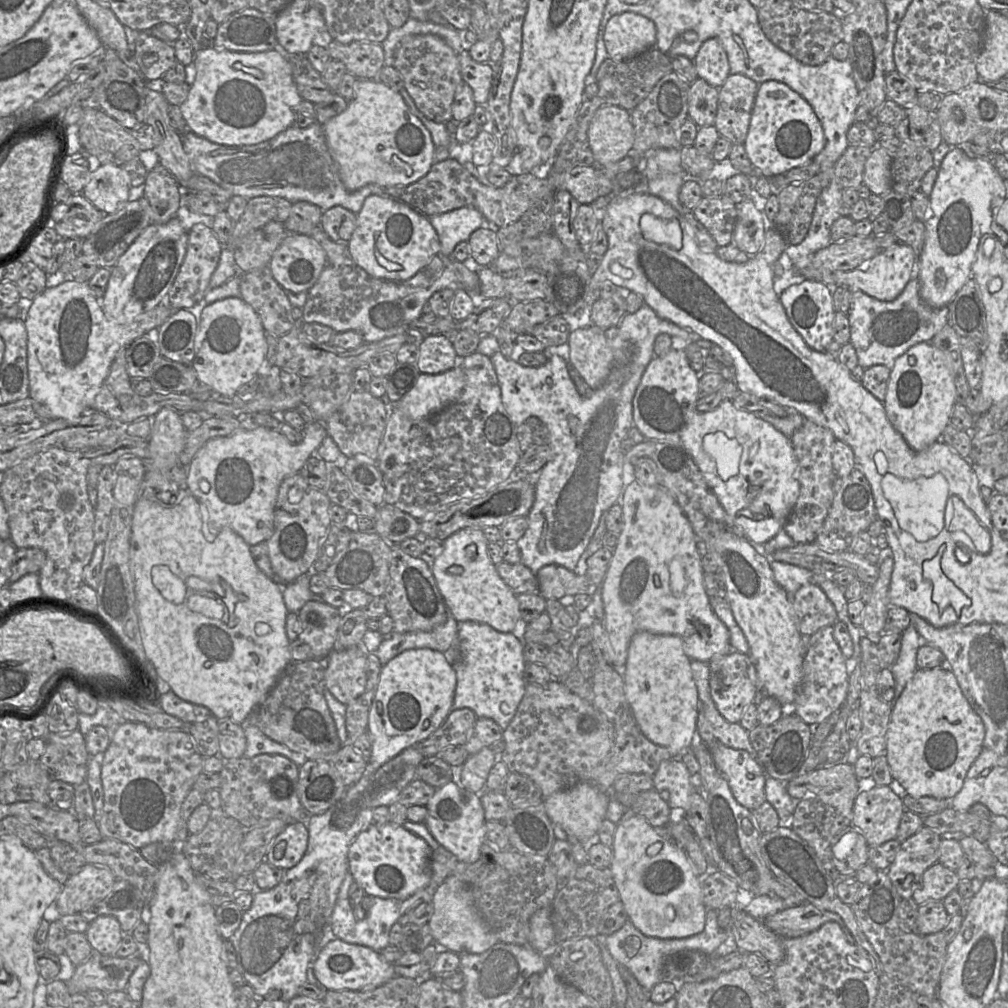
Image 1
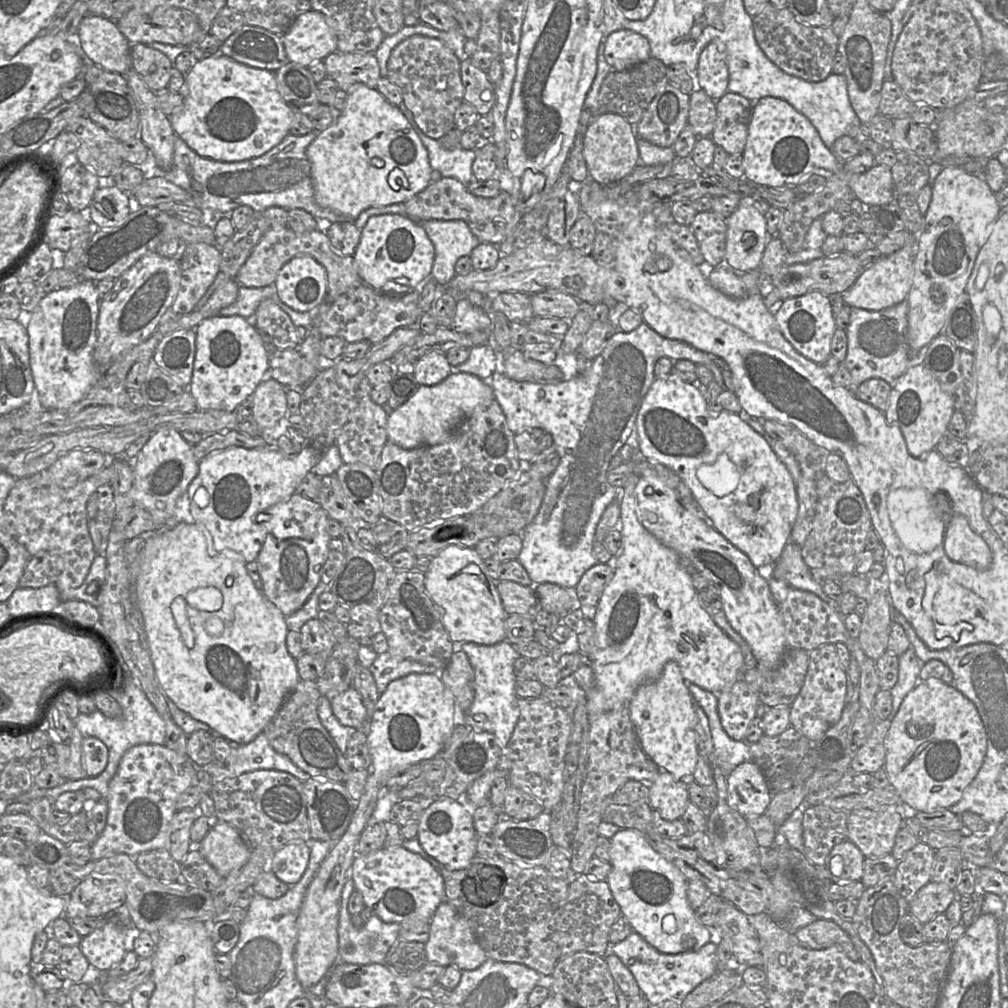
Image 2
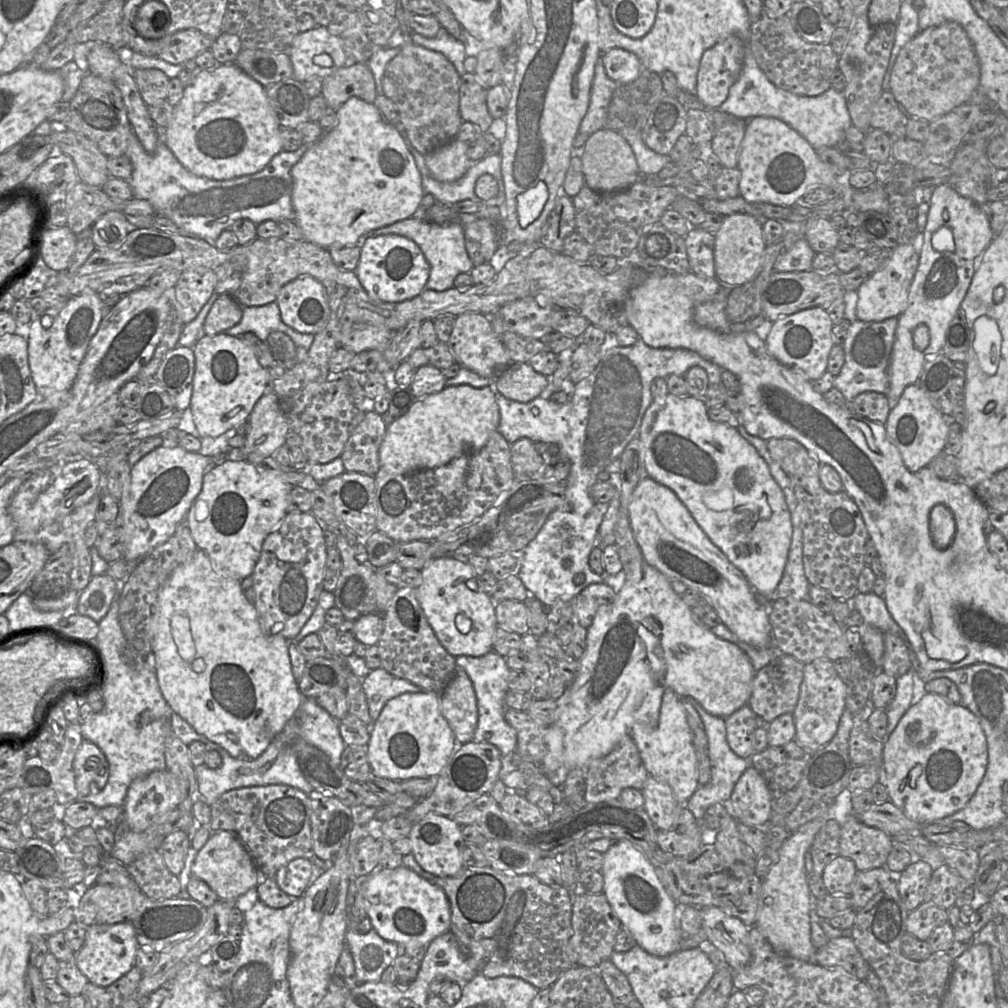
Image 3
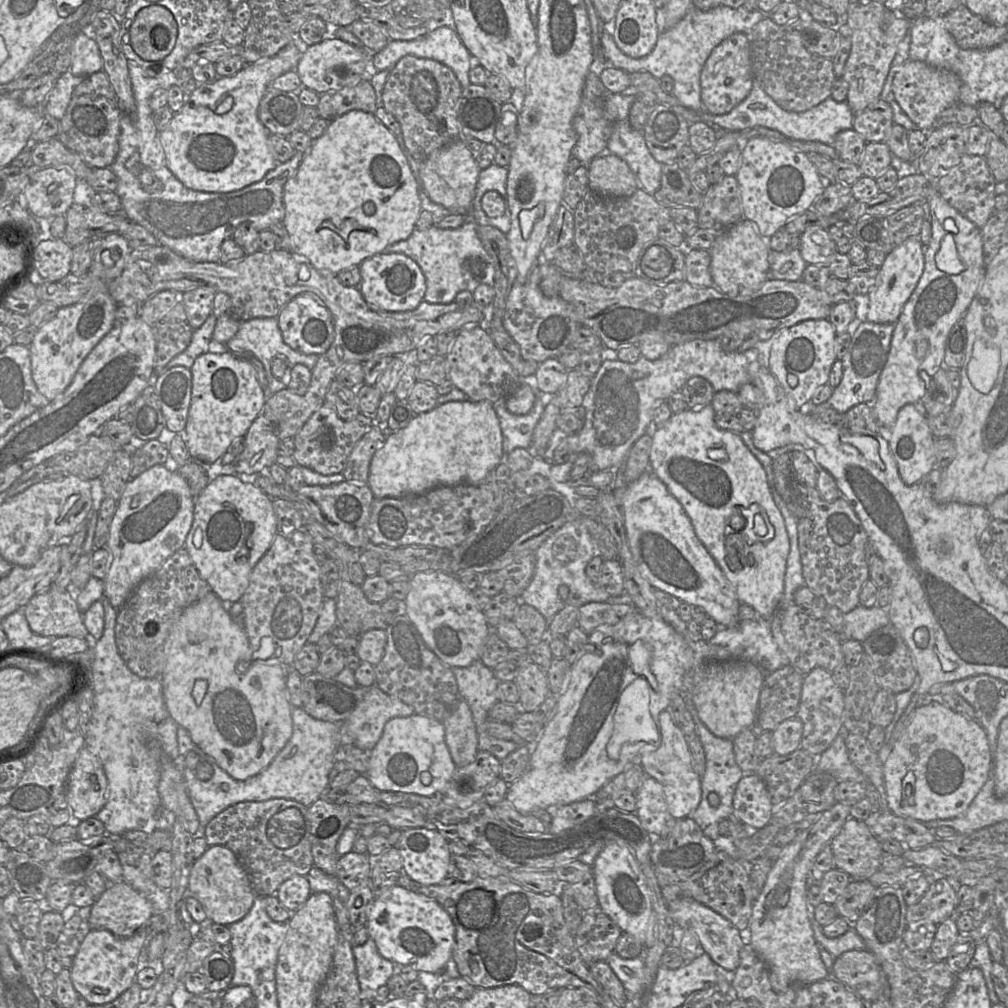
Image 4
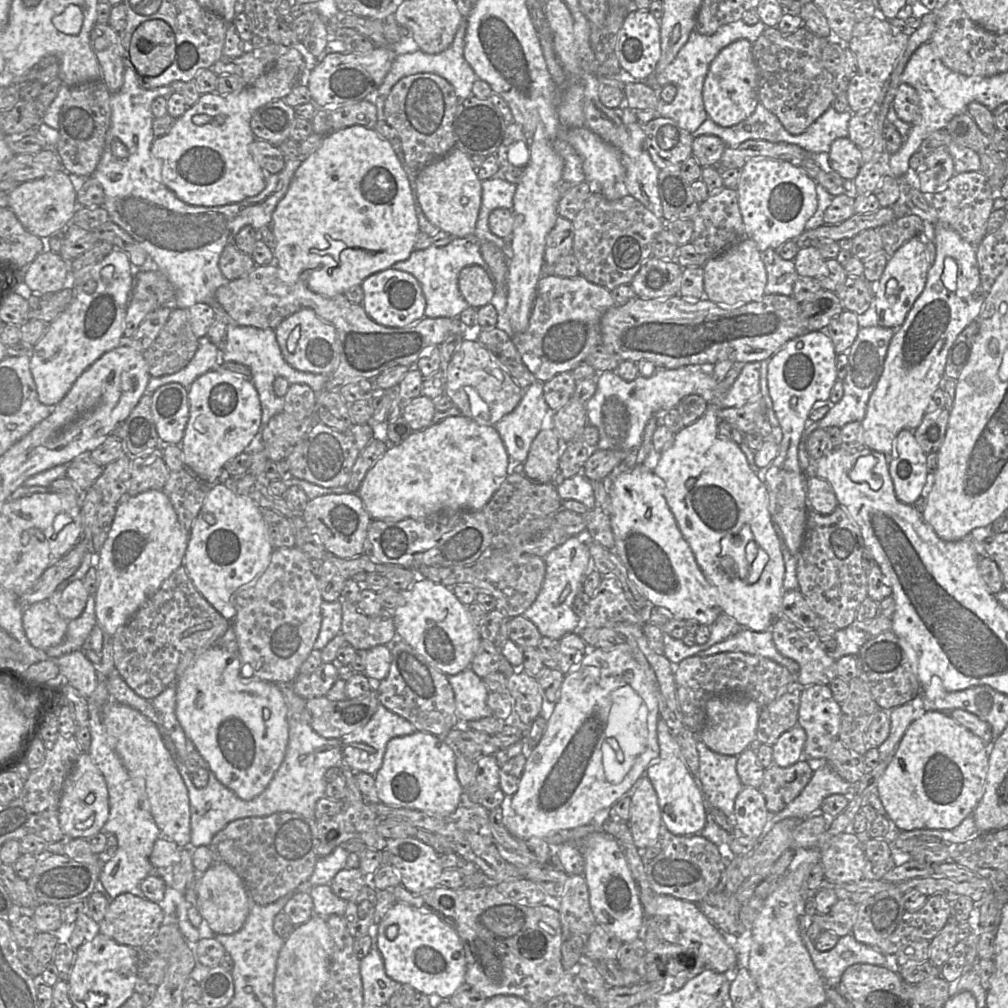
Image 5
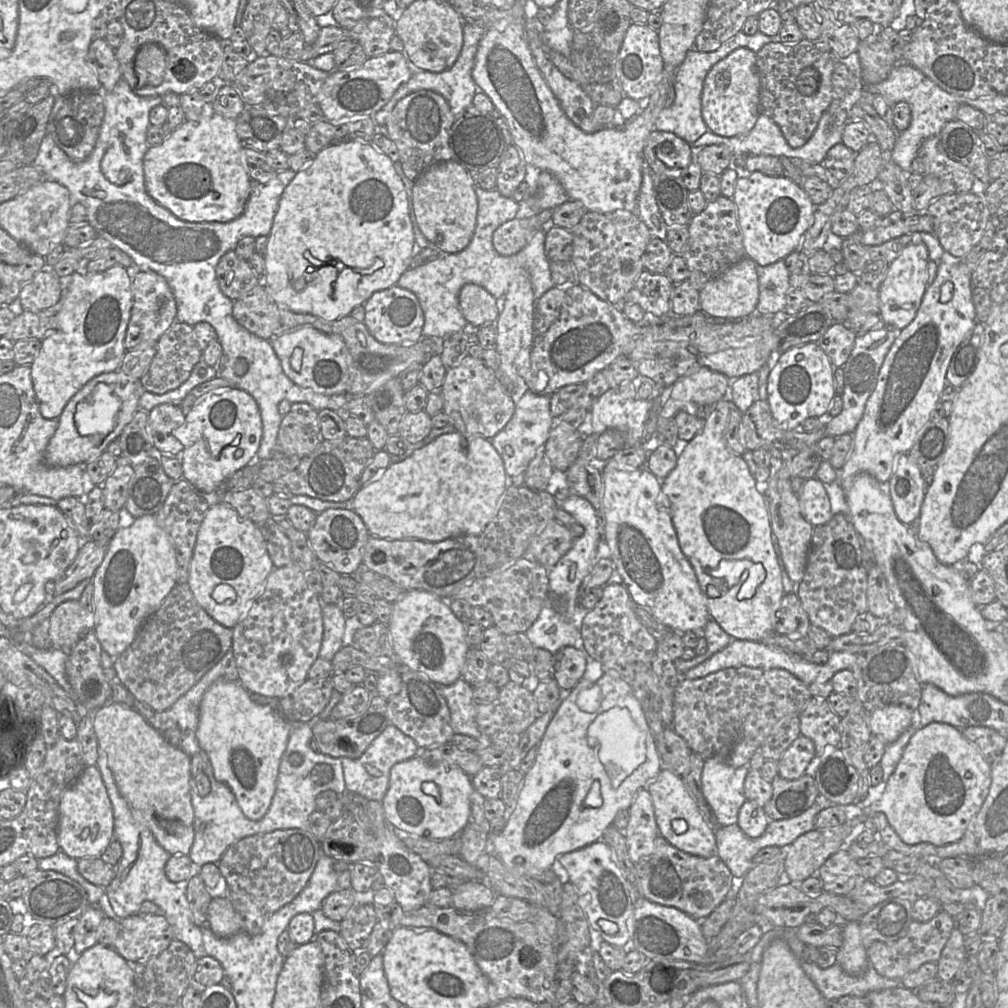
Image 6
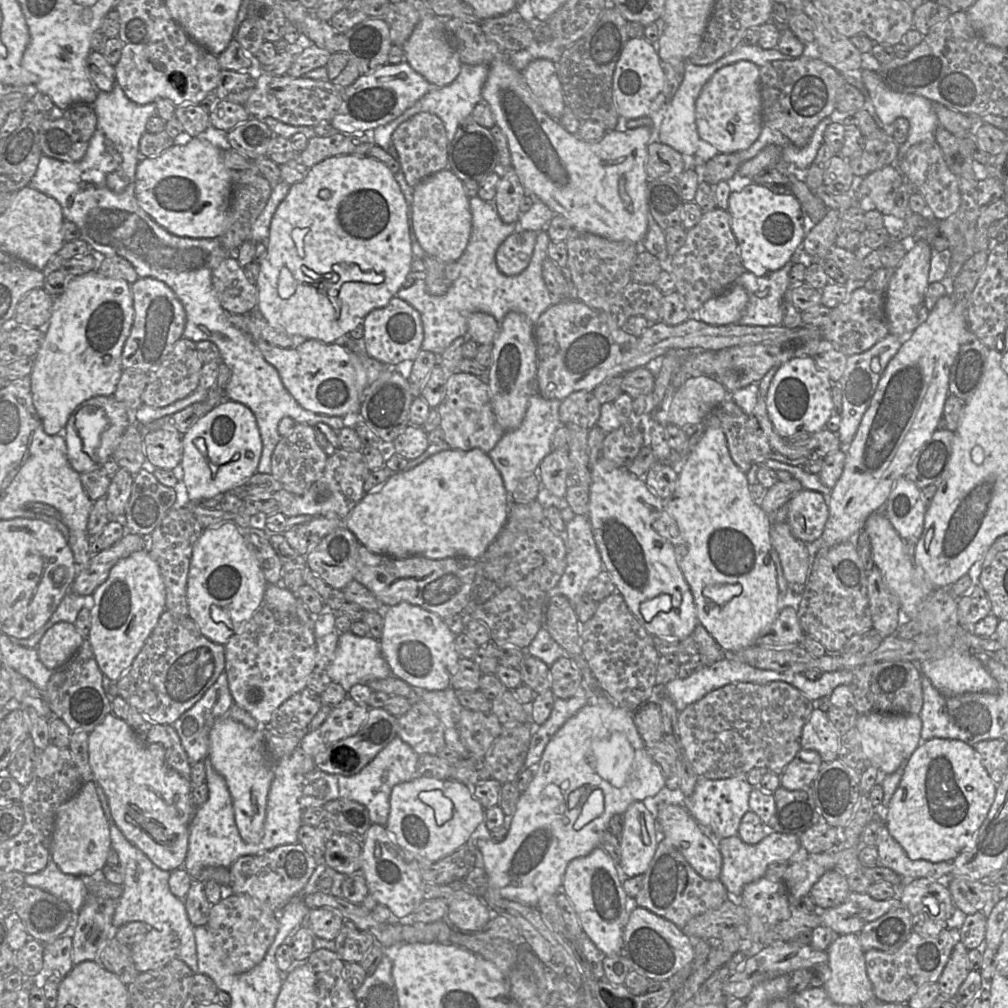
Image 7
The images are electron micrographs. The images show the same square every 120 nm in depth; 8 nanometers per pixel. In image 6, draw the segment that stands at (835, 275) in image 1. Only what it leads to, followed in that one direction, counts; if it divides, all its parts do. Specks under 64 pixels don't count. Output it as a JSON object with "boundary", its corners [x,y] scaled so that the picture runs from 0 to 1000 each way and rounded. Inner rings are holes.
{"boundary":[[[913,231],[905,233],[905,240],[882,262],[879,275],[873,283],[873,312],[877,323],[893,329],[908,315],[921,285],[922,251]]]}

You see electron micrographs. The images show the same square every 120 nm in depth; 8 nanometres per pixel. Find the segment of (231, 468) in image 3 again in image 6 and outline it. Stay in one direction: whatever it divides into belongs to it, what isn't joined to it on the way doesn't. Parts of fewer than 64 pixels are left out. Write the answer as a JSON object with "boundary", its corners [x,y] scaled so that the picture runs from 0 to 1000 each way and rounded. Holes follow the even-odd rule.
{"boundary":[[[218,497],[207,501],[197,523],[188,560],[187,579],[195,598],[220,621],[230,624],[244,610],[249,599],[260,588],[272,564],[255,520],[242,515],[227,501]]]}

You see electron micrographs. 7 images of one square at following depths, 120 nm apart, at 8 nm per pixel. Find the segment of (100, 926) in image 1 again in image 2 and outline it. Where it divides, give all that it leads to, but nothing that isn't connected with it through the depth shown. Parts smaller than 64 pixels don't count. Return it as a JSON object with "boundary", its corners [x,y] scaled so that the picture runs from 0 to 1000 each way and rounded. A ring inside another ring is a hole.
{"boundary":[[[107,914],[82,930],[78,939],[88,956],[107,963],[121,953],[127,942],[132,942],[131,929],[136,925],[134,920],[124,921]]]}

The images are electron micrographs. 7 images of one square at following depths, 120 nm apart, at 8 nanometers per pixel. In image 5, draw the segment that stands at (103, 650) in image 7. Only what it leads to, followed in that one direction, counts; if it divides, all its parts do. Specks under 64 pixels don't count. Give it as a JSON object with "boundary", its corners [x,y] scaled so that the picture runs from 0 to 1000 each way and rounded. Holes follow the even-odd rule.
{"boundary":[[[162,486],[124,492],[117,500],[106,535],[97,550],[97,582],[94,588],[96,620],[112,631],[171,567],[182,561],[188,536]]]}

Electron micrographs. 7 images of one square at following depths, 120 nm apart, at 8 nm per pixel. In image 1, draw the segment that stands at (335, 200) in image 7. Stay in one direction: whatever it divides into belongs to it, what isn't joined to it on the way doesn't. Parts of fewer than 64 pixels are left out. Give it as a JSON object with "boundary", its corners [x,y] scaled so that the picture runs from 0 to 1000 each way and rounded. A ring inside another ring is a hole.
{"boundary":[[[354,78],[350,86],[350,97],[340,111],[321,124],[321,132],[327,153],[334,163],[337,178],[347,190],[367,183],[386,187],[411,182],[422,175],[431,162],[432,145],[427,131],[409,113],[399,94],[375,78]],[[392,165],[400,166],[402,171],[392,170]]]}

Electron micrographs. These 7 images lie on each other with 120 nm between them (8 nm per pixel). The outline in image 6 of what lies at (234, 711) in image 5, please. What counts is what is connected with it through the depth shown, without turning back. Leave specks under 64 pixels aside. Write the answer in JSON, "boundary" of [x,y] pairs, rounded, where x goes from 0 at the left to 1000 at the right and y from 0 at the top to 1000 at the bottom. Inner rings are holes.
{"boundary":[[[214,675],[200,691],[195,735],[207,751],[213,773],[228,782],[248,813],[259,813],[268,801],[288,724],[289,718],[278,706],[253,695],[237,676]]]}

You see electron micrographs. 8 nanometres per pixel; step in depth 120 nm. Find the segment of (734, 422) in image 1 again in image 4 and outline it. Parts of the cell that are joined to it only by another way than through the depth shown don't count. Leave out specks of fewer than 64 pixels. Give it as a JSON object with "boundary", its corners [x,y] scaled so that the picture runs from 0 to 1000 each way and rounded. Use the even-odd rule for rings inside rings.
{"boundary":[[[705,402],[682,405],[667,411],[655,424],[647,425],[644,467],[661,481],[676,500],[691,534],[727,580],[735,599],[743,600],[758,616],[763,617],[775,598],[784,536],[758,463],[739,441],[734,431],[711,424],[709,411]],[[751,509],[761,514],[768,525],[767,534],[761,538],[753,537],[755,533],[749,530],[748,511]]]}

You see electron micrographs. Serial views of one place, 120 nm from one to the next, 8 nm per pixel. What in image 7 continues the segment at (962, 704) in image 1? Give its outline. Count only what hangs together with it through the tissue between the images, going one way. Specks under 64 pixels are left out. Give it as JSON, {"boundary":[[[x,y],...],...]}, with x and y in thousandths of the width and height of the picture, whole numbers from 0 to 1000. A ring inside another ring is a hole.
{"boundary":[[[925,732],[915,736],[900,754],[892,780],[878,804],[878,816],[903,852],[945,855],[953,845],[964,840],[986,796],[988,783],[989,779],[963,739],[952,734]]]}

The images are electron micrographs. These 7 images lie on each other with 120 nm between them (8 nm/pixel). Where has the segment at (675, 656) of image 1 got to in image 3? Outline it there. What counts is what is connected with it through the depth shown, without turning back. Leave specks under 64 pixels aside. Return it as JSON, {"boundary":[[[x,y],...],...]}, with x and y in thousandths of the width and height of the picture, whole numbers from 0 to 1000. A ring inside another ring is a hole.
{"boundary":[[[661,683],[652,719],[643,720],[630,716],[625,729],[644,769],[664,778],[672,796],[680,800],[691,784],[693,776],[692,754],[676,692],[666,683]]]}

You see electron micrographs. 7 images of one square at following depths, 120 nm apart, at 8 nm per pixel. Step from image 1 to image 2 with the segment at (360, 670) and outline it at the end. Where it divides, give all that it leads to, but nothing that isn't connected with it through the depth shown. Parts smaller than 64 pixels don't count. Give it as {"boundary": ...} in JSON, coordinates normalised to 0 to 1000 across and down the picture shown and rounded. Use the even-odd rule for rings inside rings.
{"boundary":[[[345,683],[329,691],[327,697],[331,709],[338,718],[365,727],[366,715],[362,713],[363,702],[353,684]]]}

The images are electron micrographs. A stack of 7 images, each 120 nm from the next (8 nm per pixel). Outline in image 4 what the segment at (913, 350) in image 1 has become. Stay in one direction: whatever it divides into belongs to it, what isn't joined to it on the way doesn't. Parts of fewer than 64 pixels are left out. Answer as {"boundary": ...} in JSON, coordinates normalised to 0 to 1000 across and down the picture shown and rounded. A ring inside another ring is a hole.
{"boundary":[[[899,401],[891,411],[887,422],[881,427],[879,436],[889,458],[892,471],[899,481],[907,481],[928,463],[928,435],[920,419],[920,413],[908,401]]]}

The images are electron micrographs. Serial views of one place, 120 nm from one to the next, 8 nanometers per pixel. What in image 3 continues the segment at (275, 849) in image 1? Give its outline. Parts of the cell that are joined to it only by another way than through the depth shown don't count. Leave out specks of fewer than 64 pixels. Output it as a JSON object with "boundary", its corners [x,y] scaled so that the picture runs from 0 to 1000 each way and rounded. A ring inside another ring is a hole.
{"boundary":[[[293,851],[278,860],[273,867],[277,881],[291,891],[300,890],[306,880],[310,855],[305,851]]]}

